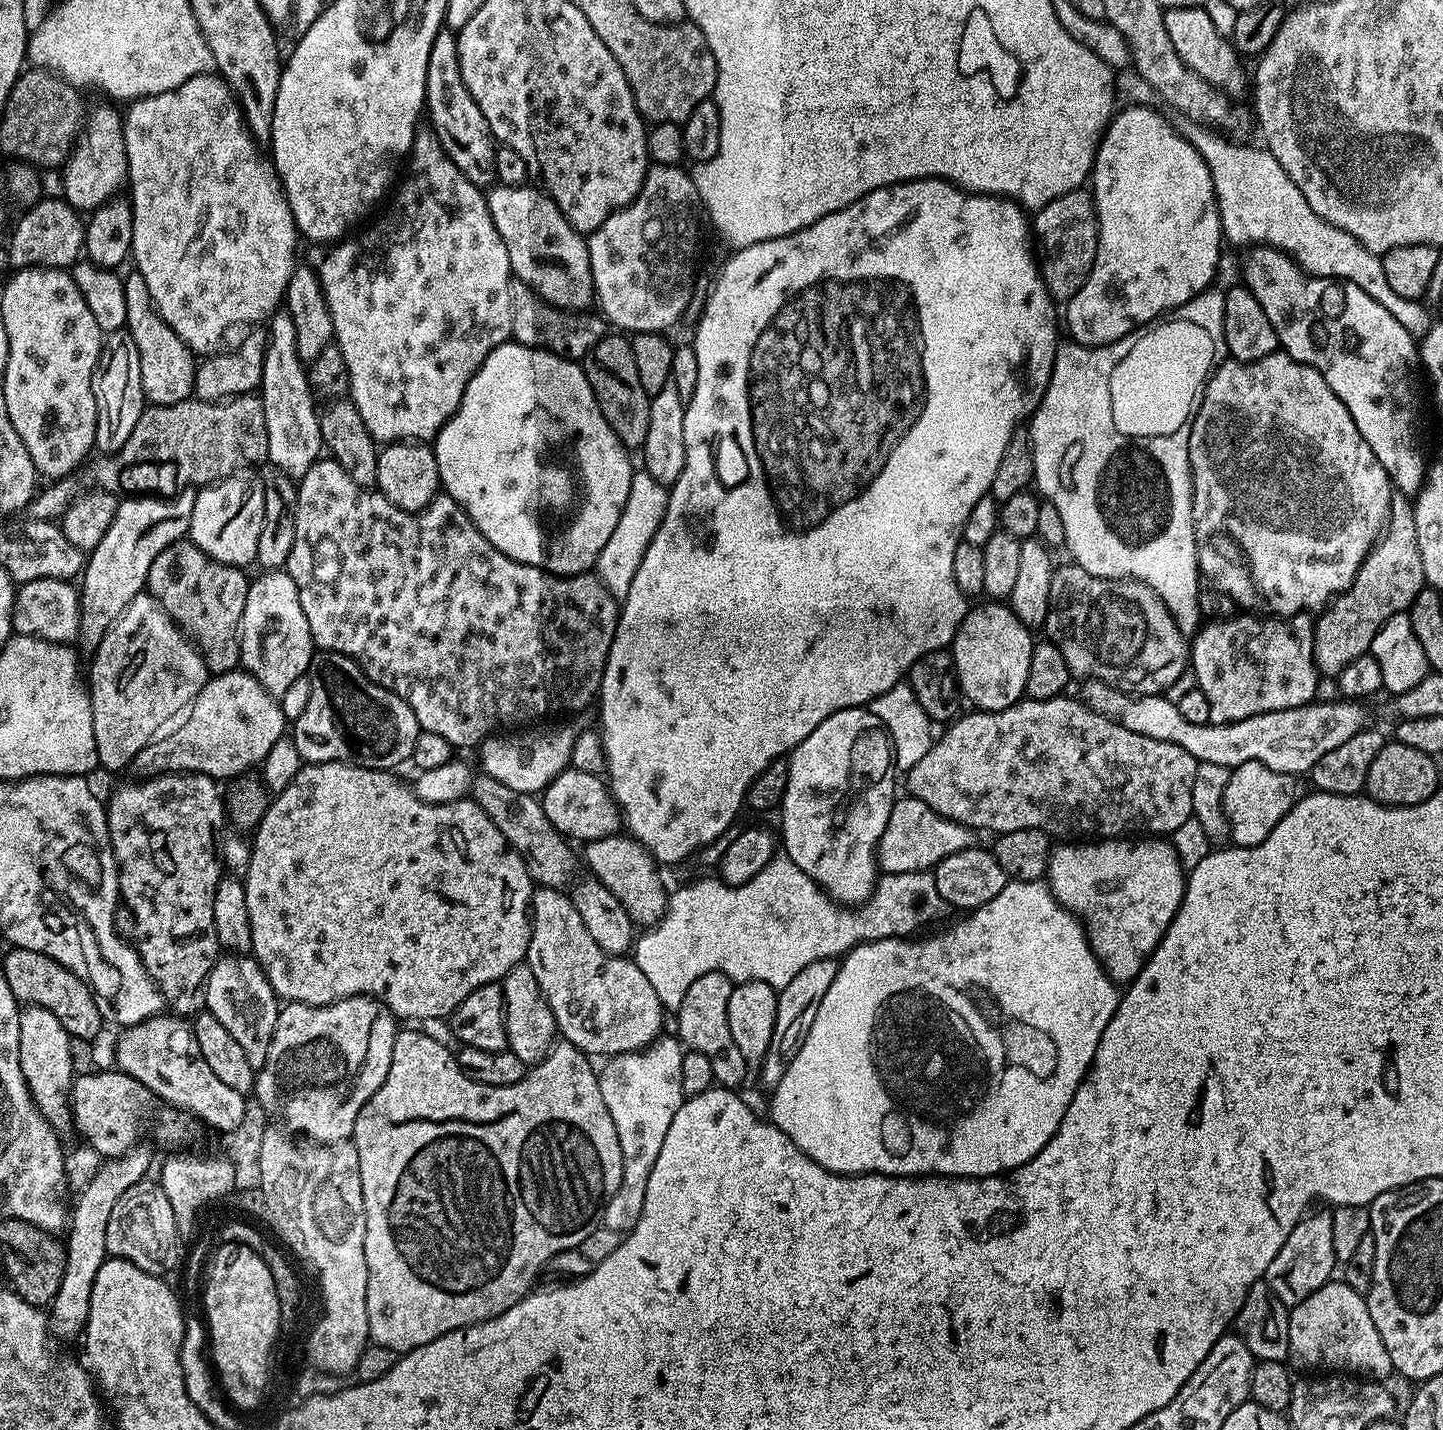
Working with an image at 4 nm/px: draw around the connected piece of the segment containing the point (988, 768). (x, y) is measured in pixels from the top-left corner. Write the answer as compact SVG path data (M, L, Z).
M1061 694L1049 700L1029 700L1022 698L1017 704L1012 704L1000 712L969 711L959 718L951 721L944 733L939 733L938 739L933 743L926 755L906 774L908 780L907 791L914 798L926 802L930 810L942 814L947 820L959 824L966 824L973 830L985 828L991 834L1026 830L1027 828L1040 828L1052 838L1132 838L1137 834L1147 834L1152 838L1160 838L1165 834L1175 834L1182 826L1182 822L1193 819L1192 795L1194 794L1194 770L1197 761L1182 747L1174 742L1158 741L1157 738L1144 737L1132 730L1110 720L1079 699L1071 700L1068 694Z

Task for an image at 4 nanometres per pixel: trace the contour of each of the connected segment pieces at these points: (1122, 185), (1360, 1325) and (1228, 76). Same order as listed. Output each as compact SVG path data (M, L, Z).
M1124 106L1113 115L1112 121L1104 136L1100 139L1100 149L1096 151L1096 160L1092 164L1092 175L1090 177L1090 191L1092 199L1096 202L1096 225L1098 226L1098 246L1094 266L1082 282L1082 290L1074 294L1074 298L1066 301L1062 316L1068 319L1068 332L1077 344L1085 344L1088 348L1101 348L1107 344L1118 342L1122 337L1130 335L1131 332L1143 329L1151 325L1157 318L1171 313L1177 308L1197 296L1200 292L1207 292L1213 287L1212 279L1216 276L1216 267L1220 264L1220 244L1222 245L1222 233L1220 230L1220 211L1214 194L1214 180L1210 178L1210 170L1194 150L1194 146L1187 138L1180 135L1179 131L1160 112L1155 112L1152 106Z
M1333 1279L1331 1282L1323 1284L1318 1290L1314 1290L1314 1294L1310 1294L1310 1298L1306 1298L1301 1304L1291 1305L1288 1313L1288 1337L1290 1338L1289 1353L1293 1357L1297 1356L1308 1368L1320 1368L1316 1370L1323 1370L1328 1374L1351 1374L1357 1378L1367 1378L1373 1382L1387 1381L1387 1376L1391 1377L1393 1375L1390 1354L1386 1354L1386 1346L1382 1346L1382 1338L1374 1326L1374 1318L1370 1318L1367 1299L1361 1293L1354 1291L1349 1284L1344 1283L1343 1279Z
M1169 8L1164 13L1166 30L1170 34L1170 42L1174 42L1174 50L1178 50L1178 58L1190 66L1206 82L1225 92L1230 98L1237 98L1244 92L1244 68L1242 57L1227 36L1218 34L1216 27L1210 22L1210 14L1204 8Z

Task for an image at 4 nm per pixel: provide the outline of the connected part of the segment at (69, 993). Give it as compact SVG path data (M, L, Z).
M9 947L7 951L2 970L6 974L6 986L10 986L16 1001L24 1006L37 1004L50 1010L50 1014L54 1014L54 1018L62 1022L69 1037L77 1036L83 1040L95 1041L100 1027L105 1027L106 1021L94 1002L91 987L66 966L54 962L54 958L46 954L14 947Z

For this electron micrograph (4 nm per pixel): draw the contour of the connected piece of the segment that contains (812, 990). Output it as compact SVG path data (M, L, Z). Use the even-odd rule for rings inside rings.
M835 959L812 962L785 988L779 989L776 998L778 1014L774 1018L774 1036L770 1038L770 1050L766 1050L764 1063L758 1069L758 1075L769 1086L780 1083L782 1074L786 1074L788 1063L798 1054L806 1034L810 1034L810 1026L814 1026L814 1014L818 1014L818 1006L822 998L826 998L826 990L830 990L830 982L834 982L837 967Z

